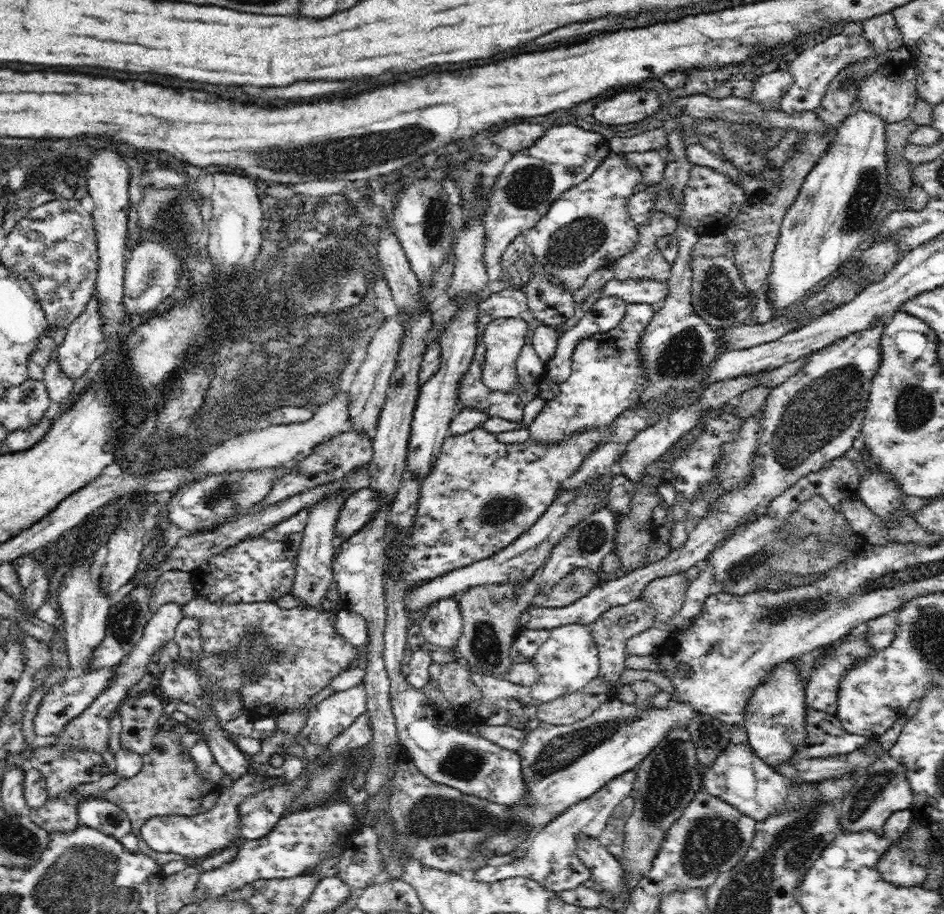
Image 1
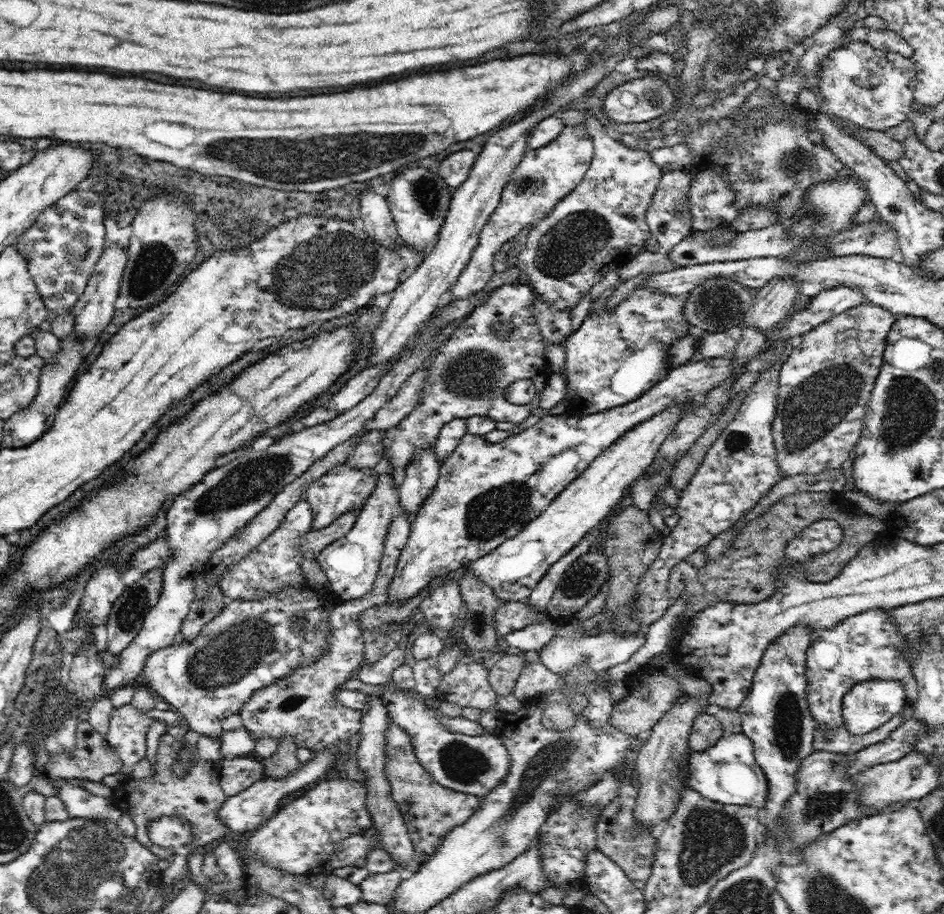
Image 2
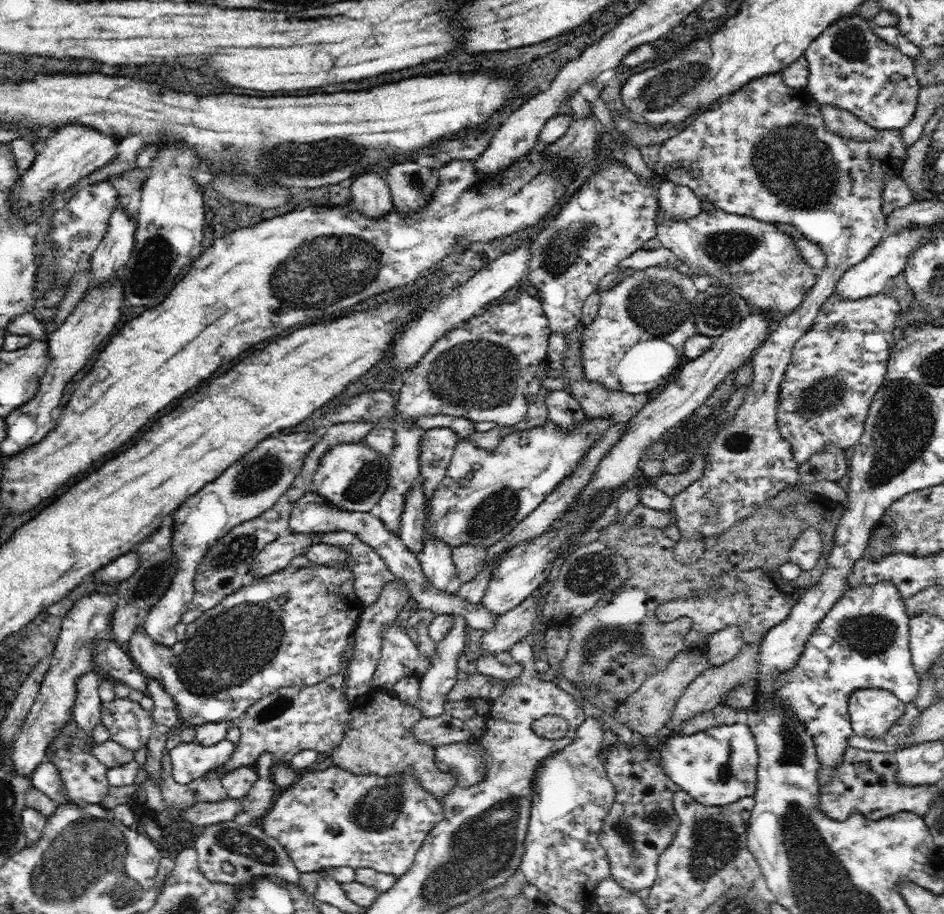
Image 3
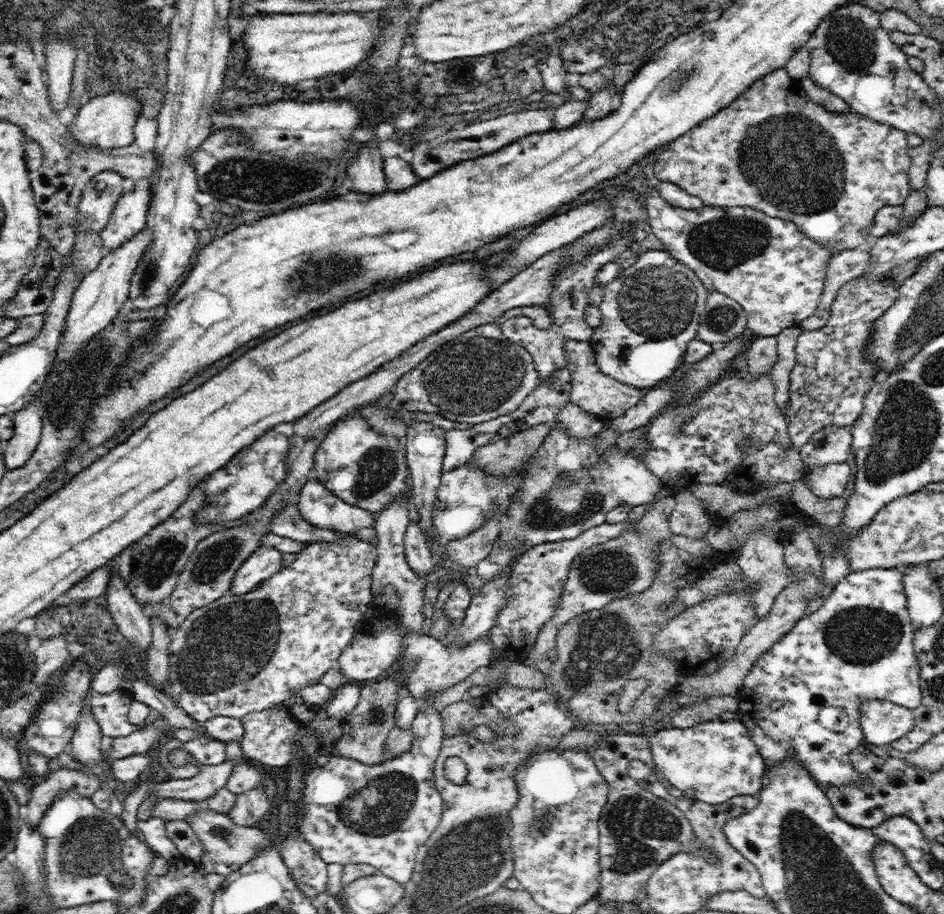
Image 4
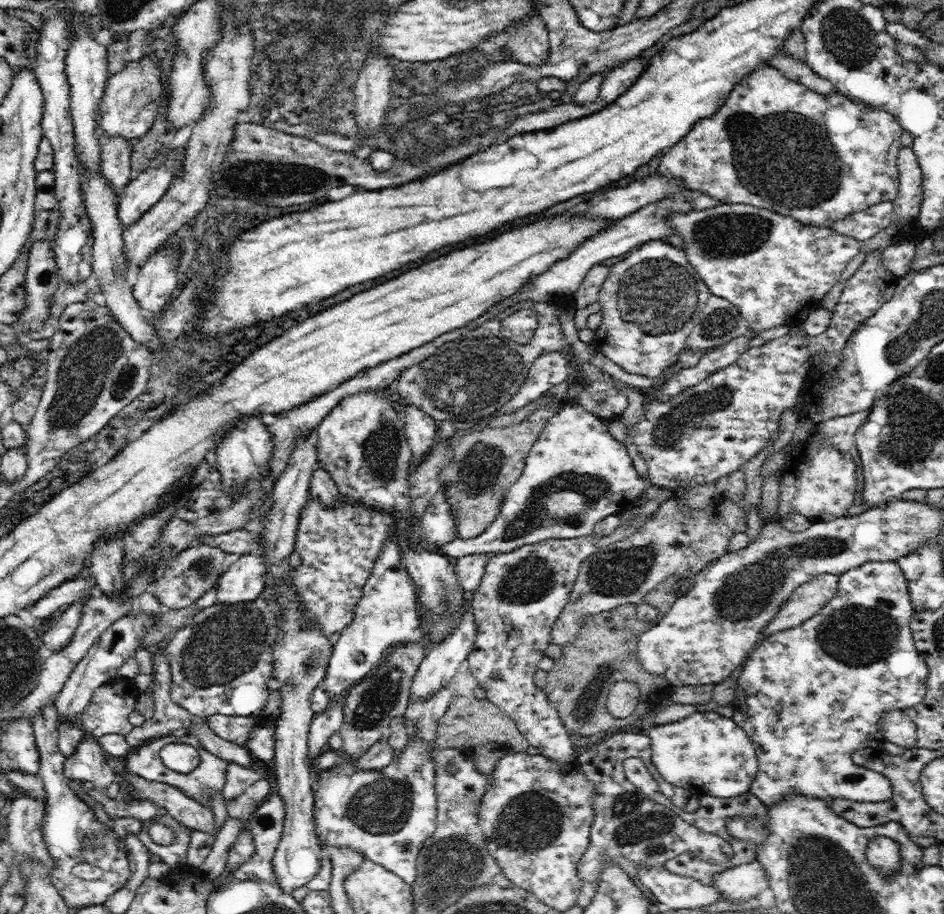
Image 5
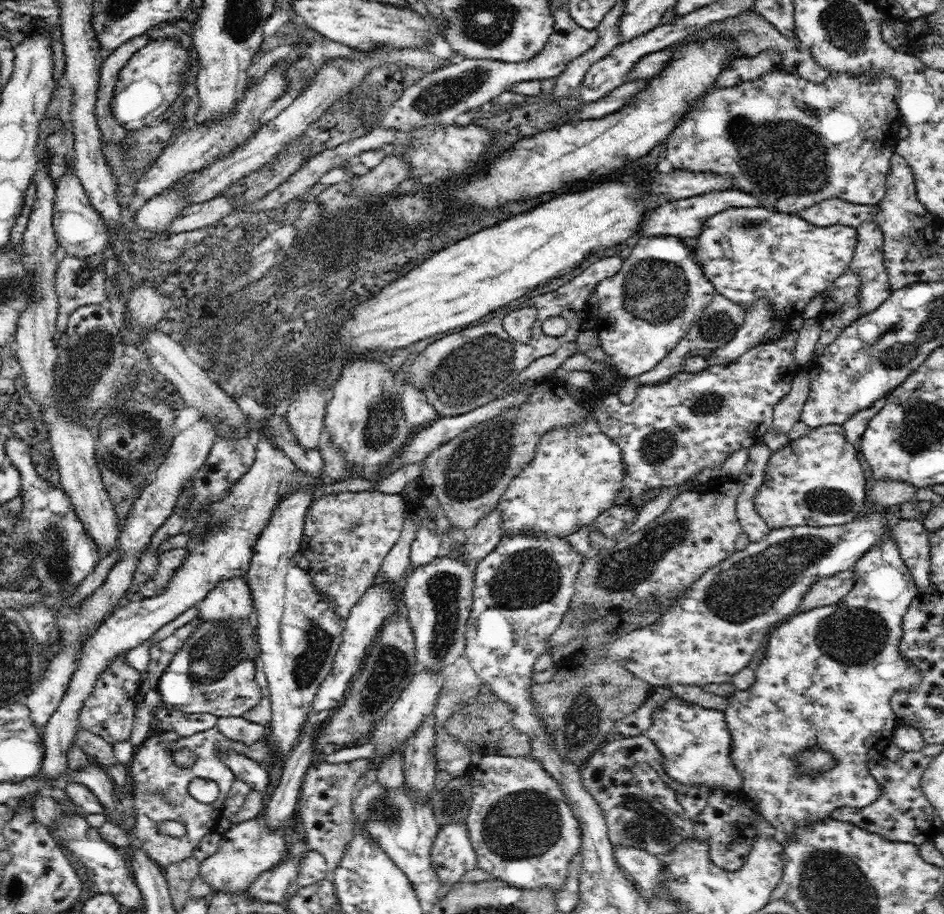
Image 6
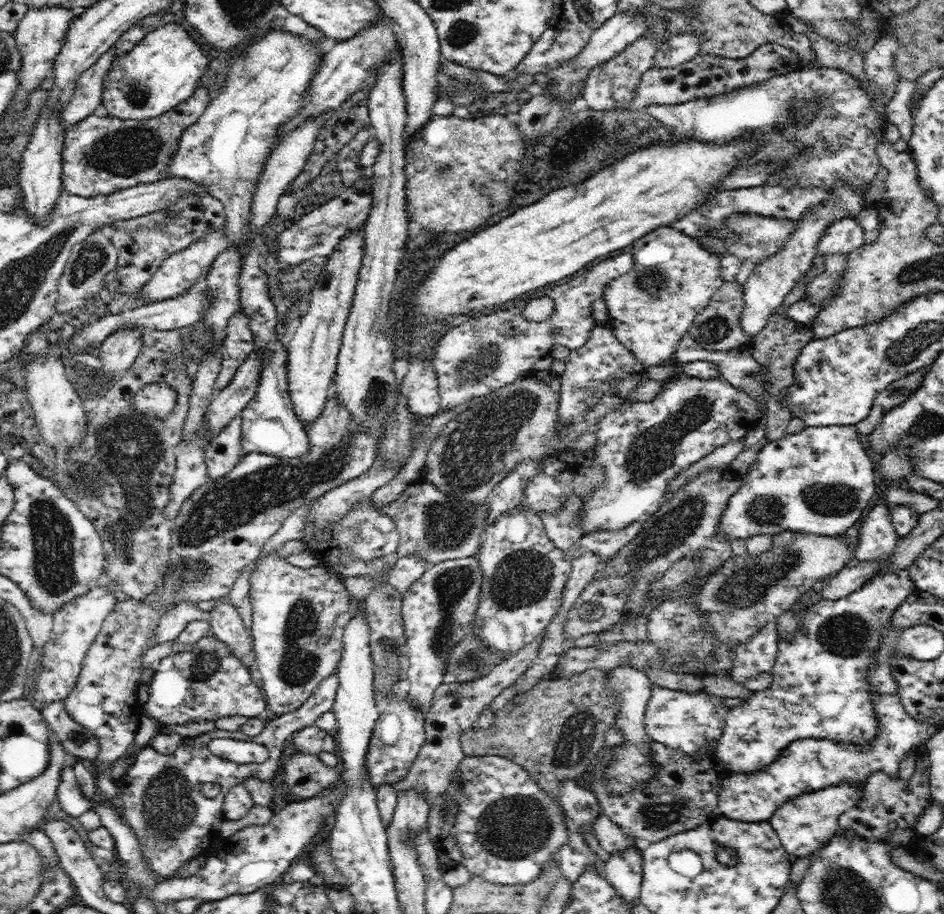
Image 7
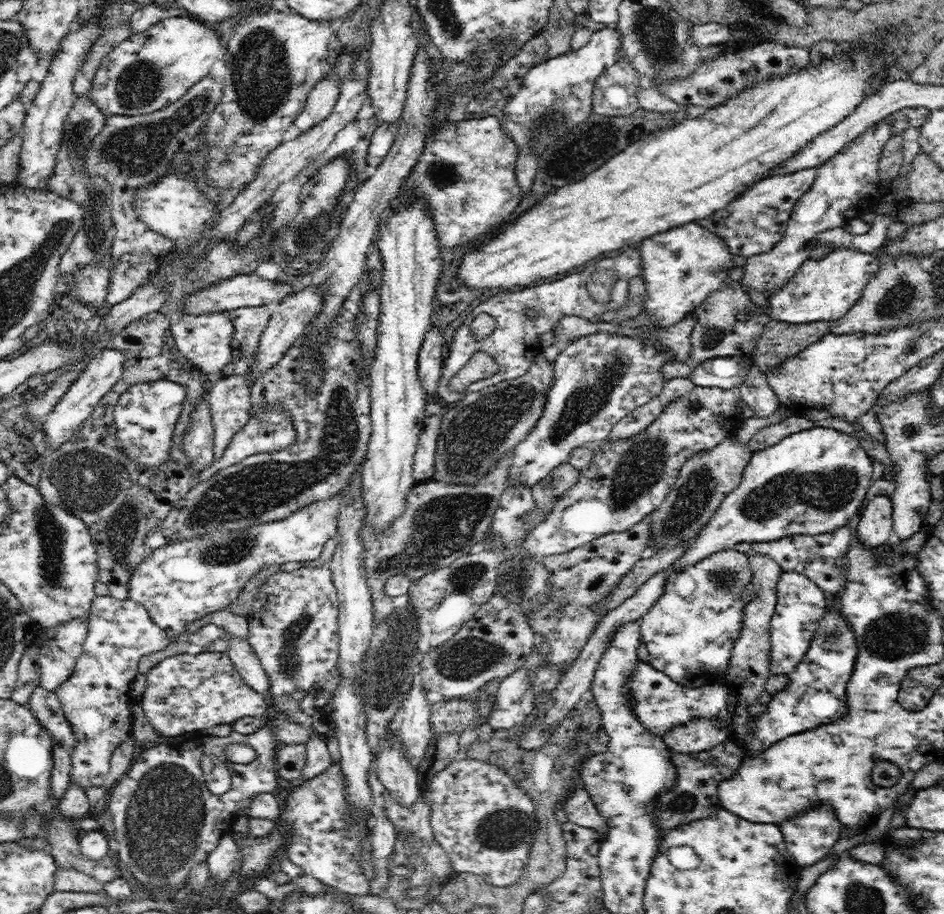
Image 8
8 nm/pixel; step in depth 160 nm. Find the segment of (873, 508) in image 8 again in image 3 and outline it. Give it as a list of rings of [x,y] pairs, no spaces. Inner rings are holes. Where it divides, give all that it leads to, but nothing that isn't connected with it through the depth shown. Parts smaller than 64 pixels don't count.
[[[891,582],[847,588],[804,644],[796,666],[776,676],[772,694],[759,694],[758,689],[754,702],[760,709],[774,703],[796,713],[812,735],[820,764],[836,768],[854,734],[847,709],[854,691],[886,689],[906,704],[918,696],[920,678],[911,661],[909,620],[905,598]]]

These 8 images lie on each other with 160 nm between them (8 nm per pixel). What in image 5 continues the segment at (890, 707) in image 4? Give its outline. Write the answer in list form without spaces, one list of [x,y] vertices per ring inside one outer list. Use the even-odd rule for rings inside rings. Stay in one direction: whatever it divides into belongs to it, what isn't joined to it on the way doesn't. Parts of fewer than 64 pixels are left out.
[[[894,709],[885,712],[881,720],[881,731],[887,742],[912,749],[918,742],[916,724],[912,722],[906,709]]]

